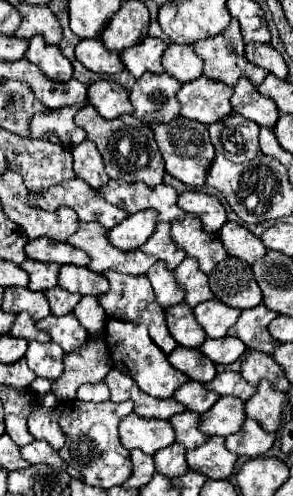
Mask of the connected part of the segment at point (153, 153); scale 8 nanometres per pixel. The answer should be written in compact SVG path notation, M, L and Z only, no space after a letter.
M85 105L77 111L75 123L79 127L83 127L87 133L87 139L91 139L97 145L97 149L105 161L107 175L111 179L121 179L127 183L143 181L151 187L161 183L161 179L165 175L165 163L163 163L163 157L153 139L153 131L149 131L149 127L145 123L141 123L133 115L123 115L119 119L107 121L91 105Z

